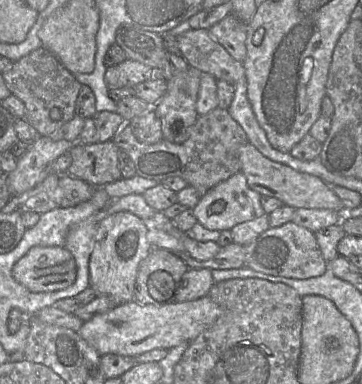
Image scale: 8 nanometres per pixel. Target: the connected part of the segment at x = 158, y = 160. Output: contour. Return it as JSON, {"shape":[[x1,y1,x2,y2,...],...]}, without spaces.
{"shape":[[219,106,204,115,199,115,189,138,181,144,165,139,154,144,142,143,133,135,128,122,121,127,112,140,119,149,129,155,134,163,136,175,157,182,162,182,168,177,180,177,194,187,200,196,240,172,239,150,248,142,244,129,230,115,228,109]]}

